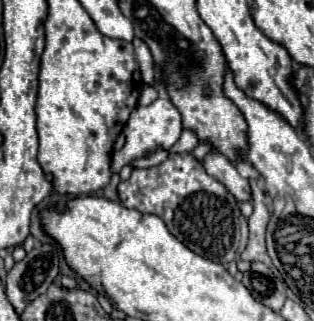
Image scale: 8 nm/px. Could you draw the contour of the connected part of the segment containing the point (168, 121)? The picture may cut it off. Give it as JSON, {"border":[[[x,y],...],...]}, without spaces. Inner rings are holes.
{"border":[[[158,98],[150,106],[136,106],[134,112],[130,114],[128,122],[126,122],[126,128],[124,128],[126,144],[122,146],[122,150],[113,153],[111,172],[118,172],[126,164],[132,164],[138,158],[148,156],[150,152],[168,150],[180,138],[180,132],[182,132],[180,112],[168,98]]]}

